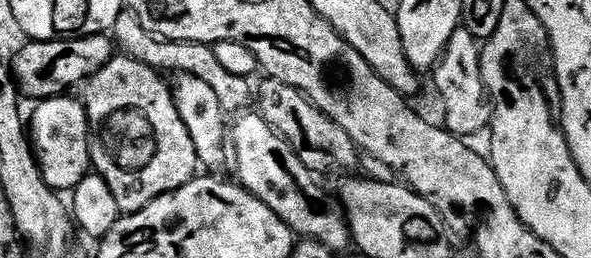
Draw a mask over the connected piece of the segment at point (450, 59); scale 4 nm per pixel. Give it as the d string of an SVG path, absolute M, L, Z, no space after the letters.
M459 28L454 33L433 74L434 86L446 105L445 129L459 136L478 134L482 129L483 133L491 125L494 107L492 95L486 89L486 81L482 75L482 46L471 30Z

